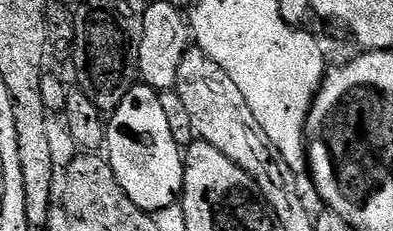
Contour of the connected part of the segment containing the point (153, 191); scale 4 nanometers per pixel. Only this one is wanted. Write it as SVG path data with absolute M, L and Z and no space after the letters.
M135 83L128 95L120 99L106 121L104 153L120 187L124 187L128 199L132 199L138 209L157 211L179 200L186 170L184 153L172 135L172 127L168 127L168 115L164 115L159 90Z

